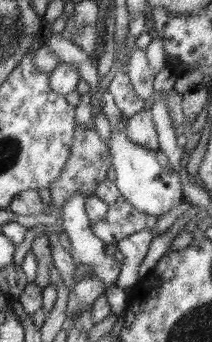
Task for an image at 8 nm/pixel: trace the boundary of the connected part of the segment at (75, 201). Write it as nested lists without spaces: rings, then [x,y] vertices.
[[[78,191],[75,195],[69,196],[65,204],[57,211],[61,213],[62,224],[61,226],[67,233],[70,239],[70,254],[78,267],[80,264],[84,266],[90,266],[88,271],[88,277],[96,276],[105,284],[105,288],[110,288],[112,285],[116,285],[118,274],[120,274],[121,264],[114,258],[114,255],[108,255],[104,253],[105,242],[102,242],[91,229],[91,221],[88,218],[86,212],[86,201],[89,196],[86,193]]]

